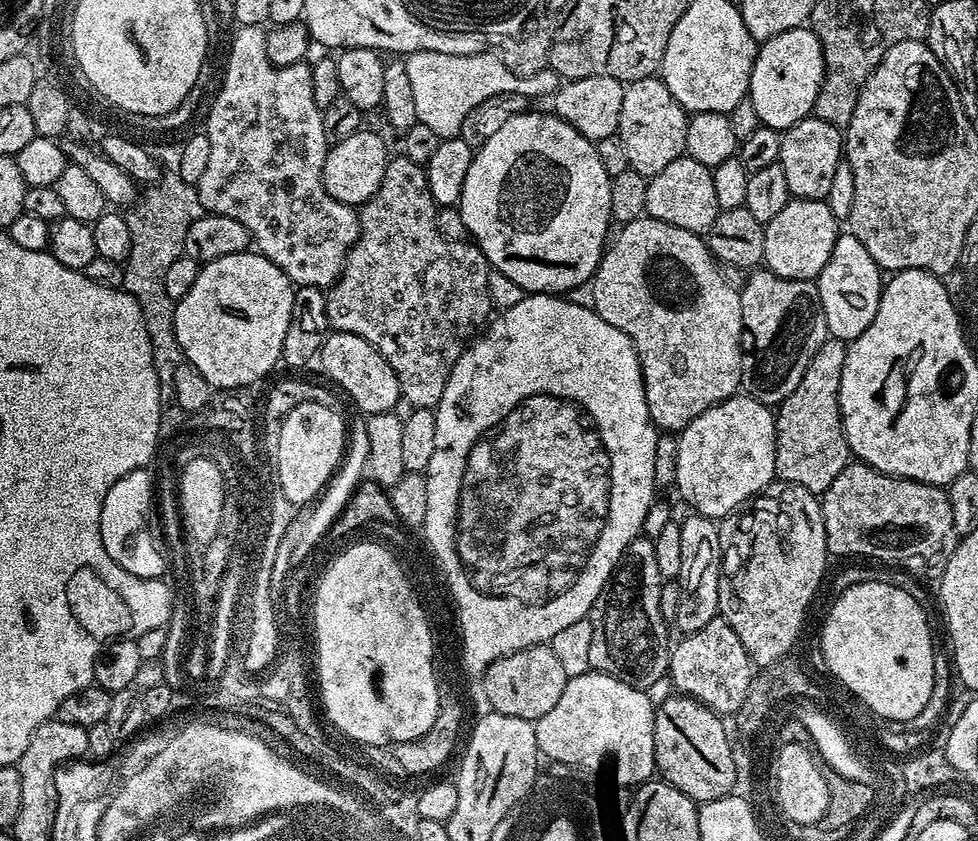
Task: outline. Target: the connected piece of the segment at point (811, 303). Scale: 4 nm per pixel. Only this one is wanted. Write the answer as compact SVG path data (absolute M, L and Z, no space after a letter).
M760 266L748 272L748 280L739 293L744 330L747 339L752 339L752 345L749 348L747 345L740 361L740 383L743 391L755 400L769 406L779 406L787 396L794 394L798 382L802 382L802 374L806 374L806 366L810 366L810 358L814 358L814 354L818 354L818 346L829 339L820 291L813 281L782 278Z

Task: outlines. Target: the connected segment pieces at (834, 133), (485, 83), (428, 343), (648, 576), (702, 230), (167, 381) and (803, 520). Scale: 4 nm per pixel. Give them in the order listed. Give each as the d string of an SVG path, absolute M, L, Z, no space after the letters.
M814 114L783 129L779 163L786 174L786 186L790 186L790 197L827 201L834 174L845 152L846 140L841 129L830 122L822 122Z
M438 50L410 52L407 53L404 65L406 74L410 77L419 123L430 126L430 130L434 130L442 138L460 136L464 119L475 108L483 109L489 102L509 94L535 97L536 87L542 82L540 76L514 74L514 70L510 70L506 62L502 62L500 55L492 50L469 56L440 54Z
M403 154L393 155L386 166L386 174L382 174L382 182L375 190L373 196L359 205L360 237L356 239L354 246L348 251L348 255L345 256L344 269L340 271L340 277L338 277L331 288L327 289L328 327L332 332L358 334L358 338L366 338L366 342L370 342L370 346L374 346L380 351L382 358L386 358L386 362L390 362L390 366L398 378L400 395L405 405L408 403L408 406L412 408L435 409L446 390L446 382L450 378L458 358L463 354L473 337L485 327L486 321L489 319L488 312L491 313L493 307L492 299L488 293L489 262L484 257L484 252L477 248L475 243L463 240L448 240L440 233L440 225L436 222L438 205L431 196L430 186L428 185L424 169L425 165L418 162L410 162L410 158L406 158Z
M641 534L630 542L630 546L626 546L590 613L596 631L590 652L592 668L645 690L669 675L670 628L659 610L659 592L665 579L658 570L655 545L655 540Z
M686 154L648 181L646 213L658 222L670 222L670 226L682 226L682 230L690 230L695 236L704 236L714 226L714 218L721 210L714 194L712 169L702 166L702 162L694 162Z
M179 178L161 179L148 193L141 195L127 217L130 230L130 252L124 264L123 291L130 293L140 304L142 318L146 322L146 334L152 347L154 374L158 374L160 398L164 402L175 401L174 372L182 362L182 353L174 330L176 301L166 294L166 270L174 258L184 255L186 230L199 216L205 215L196 189Z
M781 483L777 492L765 491L755 497L753 512L745 511L736 529L727 533L722 548L722 579L720 582L719 615L741 639L753 665L776 664L788 651L797 647L805 631L804 615L824 580L830 553L826 542L824 515L817 493L797 484Z

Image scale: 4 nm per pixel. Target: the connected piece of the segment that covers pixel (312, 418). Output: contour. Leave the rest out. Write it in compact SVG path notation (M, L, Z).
M306 401L294 406L281 423L278 475L282 493L292 505L311 505L341 466L346 449L346 420L344 422L335 411L337 409L331 404Z

